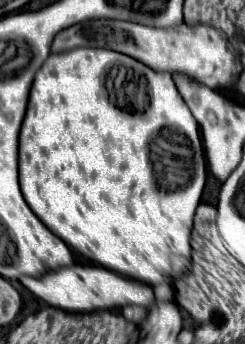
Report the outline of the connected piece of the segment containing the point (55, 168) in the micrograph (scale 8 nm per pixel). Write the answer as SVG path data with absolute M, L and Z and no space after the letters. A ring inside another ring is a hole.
M76 48L70 52L50 54L48 60L42 64L42 68L36 72L32 88L30 88L30 100L28 110L20 128L20 146L18 146L18 170L20 170L20 188L22 194L36 212L36 216L68 246L72 246L76 252L80 252L84 258L116 272L132 280L146 282L150 286L168 282L176 278L178 274L190 270L192 264L192 248L190 248L190 232L194 224L194 212L200 204L204 186L206 186L206 156L198 132L198 122L192 116L190 108L178 94L172 78L168 72L156 72L148 68L146 64L120 54L112 50L98 50L98 48ZM138 244L148 244L148 250L140 248Z

